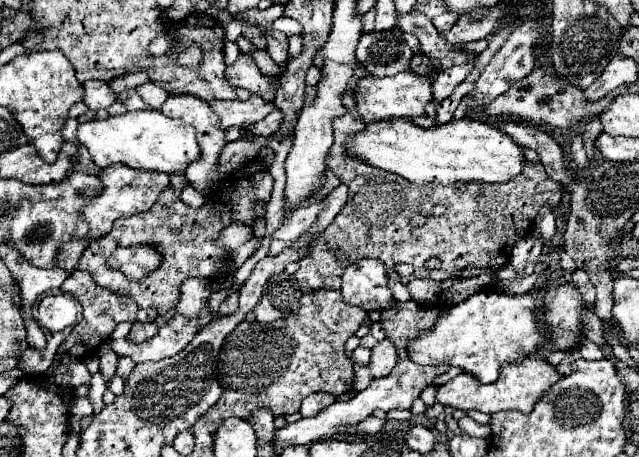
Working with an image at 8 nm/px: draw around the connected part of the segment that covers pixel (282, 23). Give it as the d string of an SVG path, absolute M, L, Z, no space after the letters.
M281 16L281 18L277 18L271 26L257 26L259 30L267 30L267 28L273 28L273 30L279 30L279 32L283 32L283 34L287 34L287 36L293 36L293 34L297 34L297 36L301 36L303 34L303 30L301 30L301 24L297 22L297 20L291 20L291 18L287 18L287 16Z

